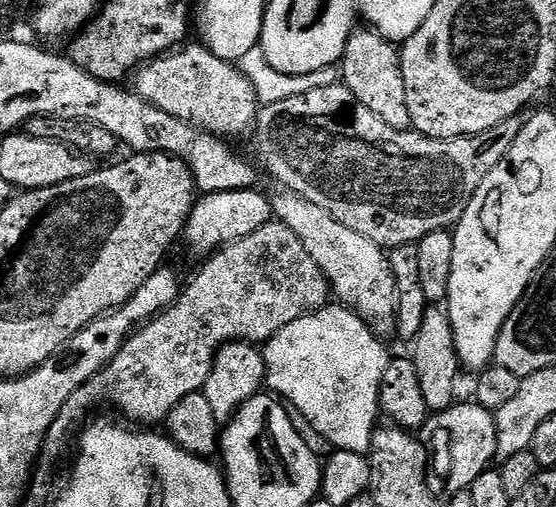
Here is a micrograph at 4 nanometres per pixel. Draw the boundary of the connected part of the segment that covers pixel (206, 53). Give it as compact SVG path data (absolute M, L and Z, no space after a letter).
M200 43L186 44L146 61L135 74L135 92L155 107L222 139L241 137L254 128L259 112L255 87L234 62L219 59Z

